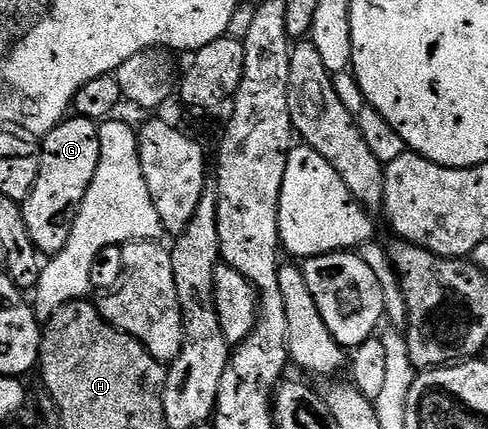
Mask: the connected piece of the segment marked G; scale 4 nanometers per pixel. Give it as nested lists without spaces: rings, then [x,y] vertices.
[[[70,115],[51,133],[41,138],[40,175],[36,175],[36,183],[26,200],[21,202],[21,206],[24,211],[24,223],[28,226],[28,235],[32,235],[32,243],[43,255],[57,255],[64,251],[64,243],[68,243],[68,235],[72,235],[76,215],[100,163],[98,127],[97,121]]]

